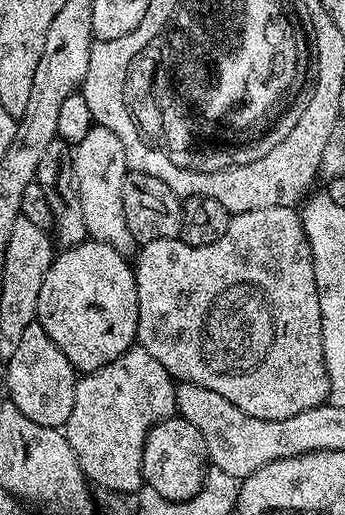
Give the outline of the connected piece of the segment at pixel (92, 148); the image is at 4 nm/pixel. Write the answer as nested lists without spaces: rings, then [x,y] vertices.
[[[94,126],[87,130],[83,142],[72,149],[72,154],[79,206],[83,206],[83,222],[87,222],[89,236],[120,252],[132,253],[135,241],[123,214],[123,178],[127,171],[123,142],[111,130]]]

